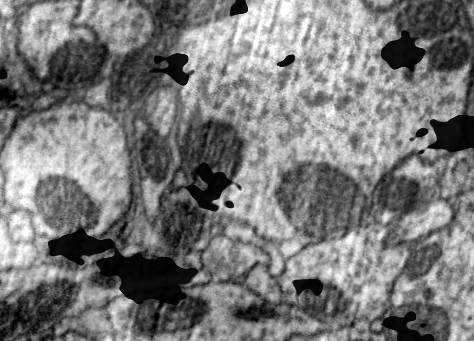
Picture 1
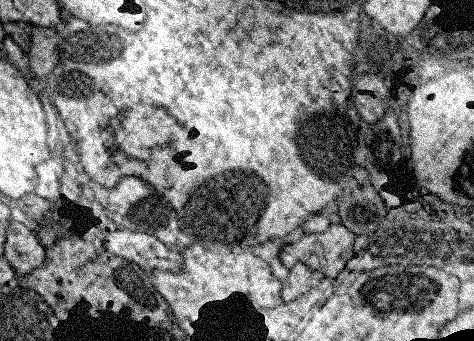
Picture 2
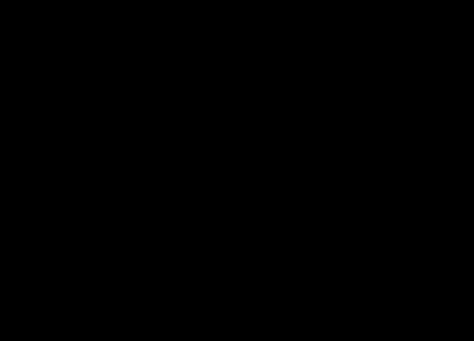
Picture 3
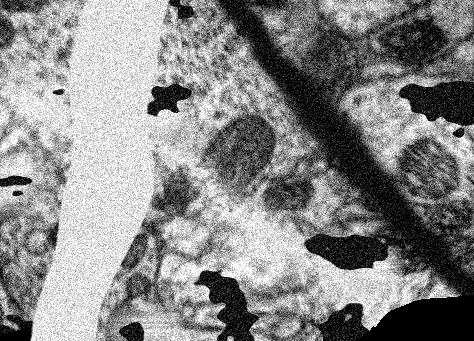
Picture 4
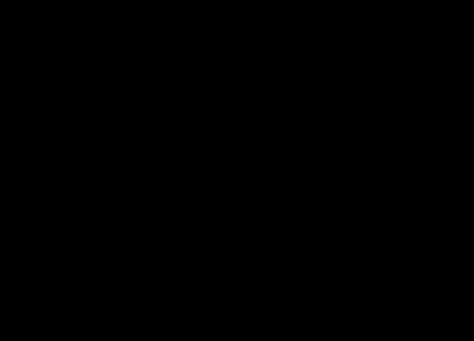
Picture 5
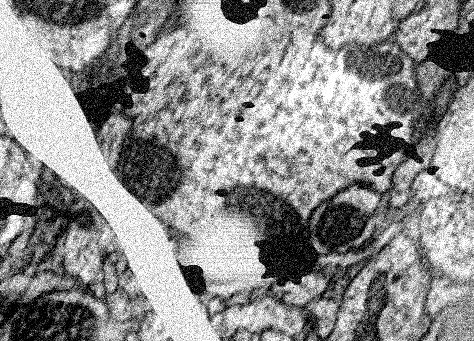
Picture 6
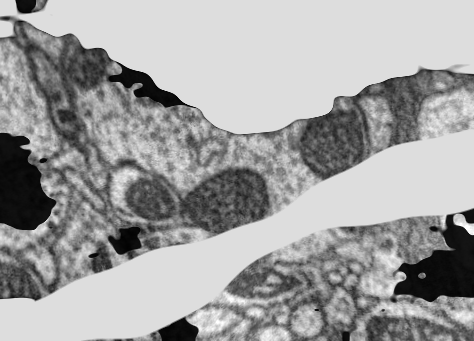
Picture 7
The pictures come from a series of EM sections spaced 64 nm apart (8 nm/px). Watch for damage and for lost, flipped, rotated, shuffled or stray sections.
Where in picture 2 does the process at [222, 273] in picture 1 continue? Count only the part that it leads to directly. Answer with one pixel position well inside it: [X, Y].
[326, 252]

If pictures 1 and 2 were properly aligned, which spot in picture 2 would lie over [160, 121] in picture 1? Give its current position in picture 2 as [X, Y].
[369, 105]

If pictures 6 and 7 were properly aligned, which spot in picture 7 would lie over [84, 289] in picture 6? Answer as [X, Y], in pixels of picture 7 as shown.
[379, 300]

